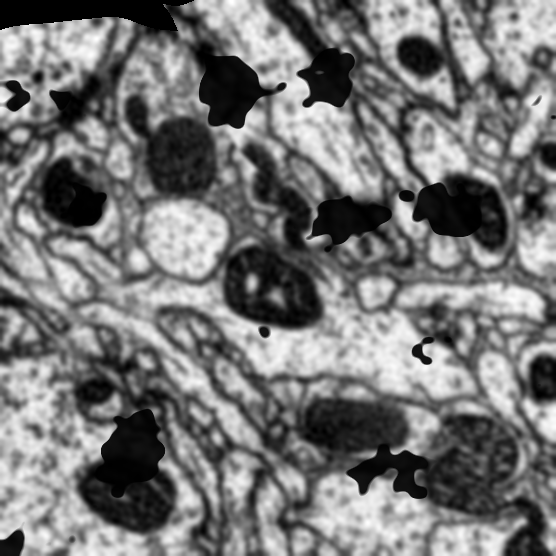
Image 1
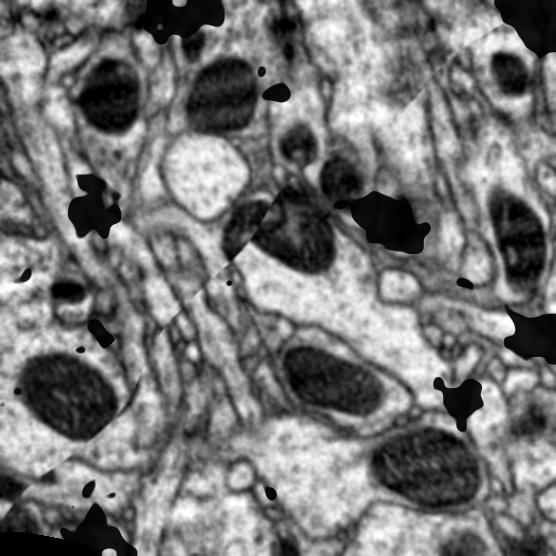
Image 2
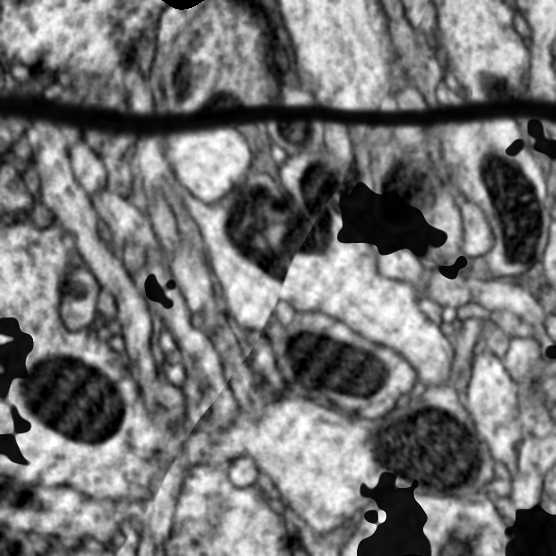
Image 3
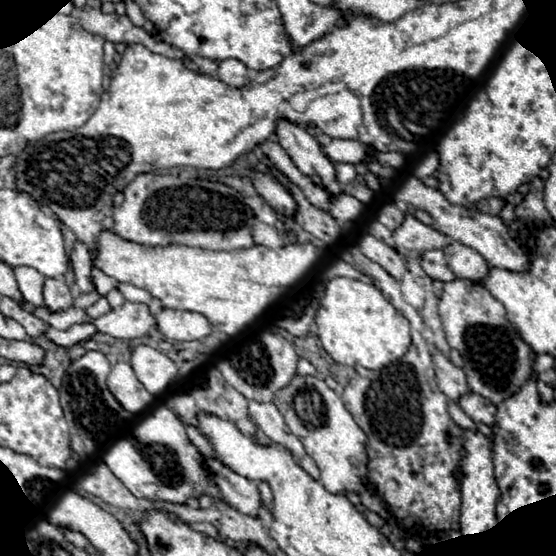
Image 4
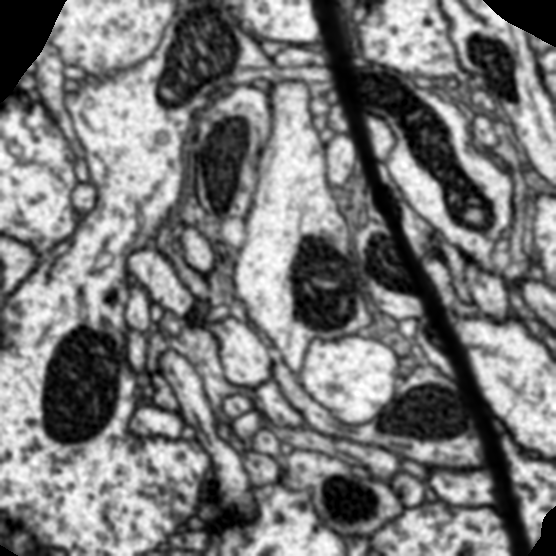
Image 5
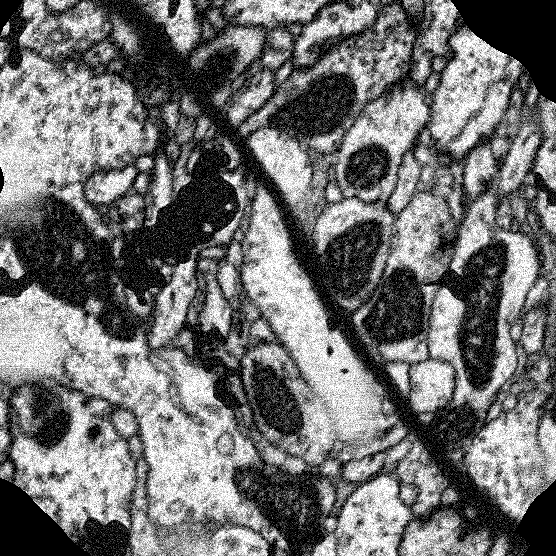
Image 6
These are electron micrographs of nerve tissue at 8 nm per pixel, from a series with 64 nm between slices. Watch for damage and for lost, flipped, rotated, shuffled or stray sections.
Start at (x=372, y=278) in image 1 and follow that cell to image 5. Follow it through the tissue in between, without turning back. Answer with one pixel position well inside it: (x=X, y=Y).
(x=341, y=152)

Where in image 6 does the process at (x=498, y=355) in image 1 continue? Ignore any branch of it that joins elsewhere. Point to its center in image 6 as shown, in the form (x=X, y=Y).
(x=371, y=523)

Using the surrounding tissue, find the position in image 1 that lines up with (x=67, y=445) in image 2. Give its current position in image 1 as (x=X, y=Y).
(x=140, y=539)

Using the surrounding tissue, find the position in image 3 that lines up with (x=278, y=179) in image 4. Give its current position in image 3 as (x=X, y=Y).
(x=251, y=363)

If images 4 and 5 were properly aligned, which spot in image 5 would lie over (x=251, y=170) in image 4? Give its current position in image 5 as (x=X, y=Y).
(x=175, y=217)

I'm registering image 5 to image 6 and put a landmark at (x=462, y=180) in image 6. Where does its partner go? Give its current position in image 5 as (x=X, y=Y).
(x=475, y=304)

